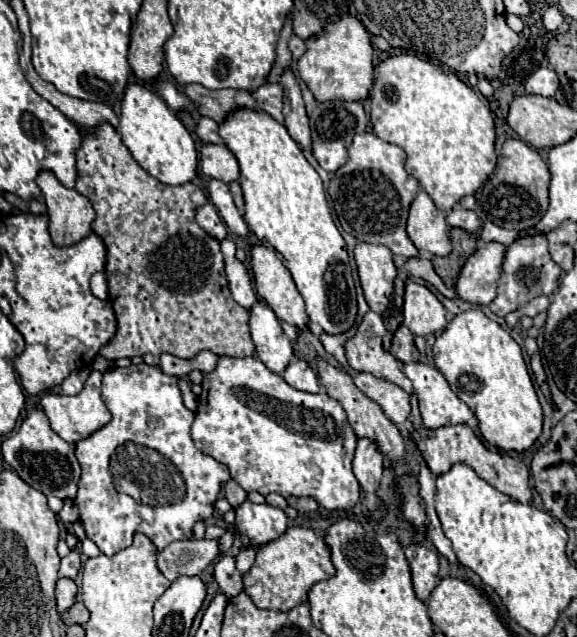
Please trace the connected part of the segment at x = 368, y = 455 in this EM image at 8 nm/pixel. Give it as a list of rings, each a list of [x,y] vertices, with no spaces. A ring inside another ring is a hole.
[[[368,438],[358,440],[354,460],[352,460],[352,470],[354,470],[362,490],[376,492],[376,488],[382,480],[382,472],[384,472],[384,458],[376,450],[374,442],[370,442]]]

